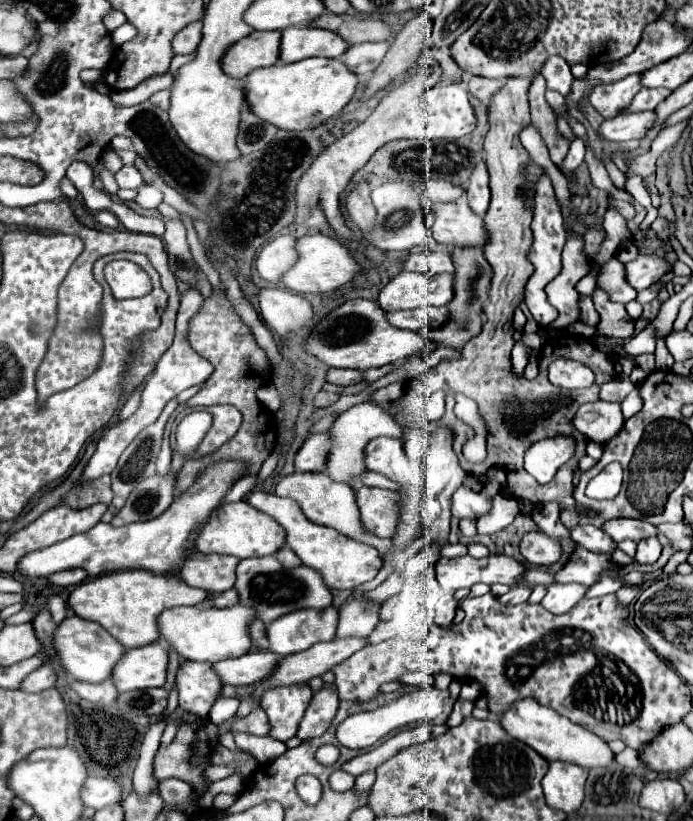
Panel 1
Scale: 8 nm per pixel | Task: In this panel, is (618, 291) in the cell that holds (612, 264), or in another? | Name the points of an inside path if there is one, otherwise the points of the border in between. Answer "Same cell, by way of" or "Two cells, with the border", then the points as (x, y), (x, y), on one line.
Same cell, by way of (616, 278)

